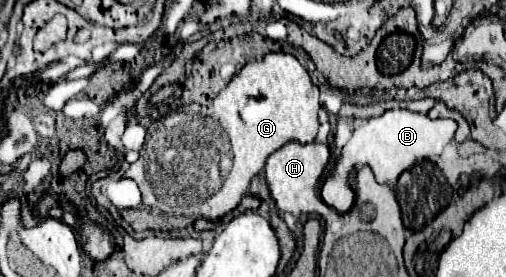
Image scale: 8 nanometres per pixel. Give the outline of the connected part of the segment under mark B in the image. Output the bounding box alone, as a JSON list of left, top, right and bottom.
[322,108,456,214]

